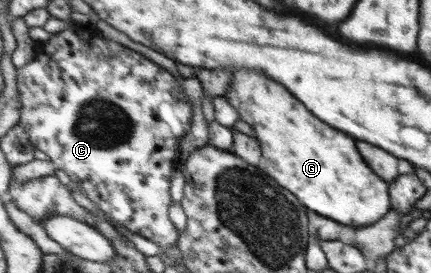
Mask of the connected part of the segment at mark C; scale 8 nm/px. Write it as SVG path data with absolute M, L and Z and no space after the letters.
M76 18L69 27L63 31L54 34L49 41L44 42L44 50L39 49L40 53L34 62L28 66L18 69L19 100L22 103L20 114L21 125L31 136L33 143L51 156L59 169L64 170L72 181L77 183L81 190L88 194L88 197L97 203L96 205L105 214L110 216L114 222L130 229L132 233L138 234L150 241L153 241L161 248L161 251L168 251L180 243L182 230L176 227L171 218L172 202L172 172L182 167L181 146L183 140L193 129L193 118L195 117L195 108L191 98L188 97L187 88L182 78L172 74L170 70L162 68L154 60L150 60L141 54L132 50L132 46L124 46L116 40L105 38L102 33L95 29L92 20Z

